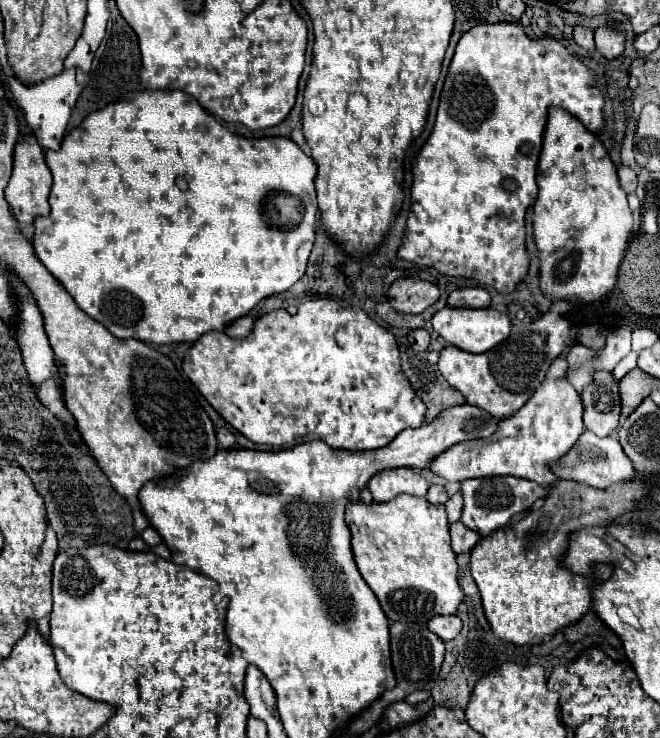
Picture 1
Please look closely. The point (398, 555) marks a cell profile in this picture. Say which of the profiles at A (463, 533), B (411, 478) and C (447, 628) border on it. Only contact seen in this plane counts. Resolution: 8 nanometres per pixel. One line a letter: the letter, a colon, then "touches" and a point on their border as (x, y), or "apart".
A: touches (450, 541)
B: touches (397, 495)
C: touches (442, 615)

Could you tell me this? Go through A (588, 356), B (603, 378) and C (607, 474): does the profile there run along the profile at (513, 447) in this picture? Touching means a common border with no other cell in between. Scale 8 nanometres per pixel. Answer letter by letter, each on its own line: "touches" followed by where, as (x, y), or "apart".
A: touches (565, 375)
B: touches (582, 411)
C: touches (563, 455)

